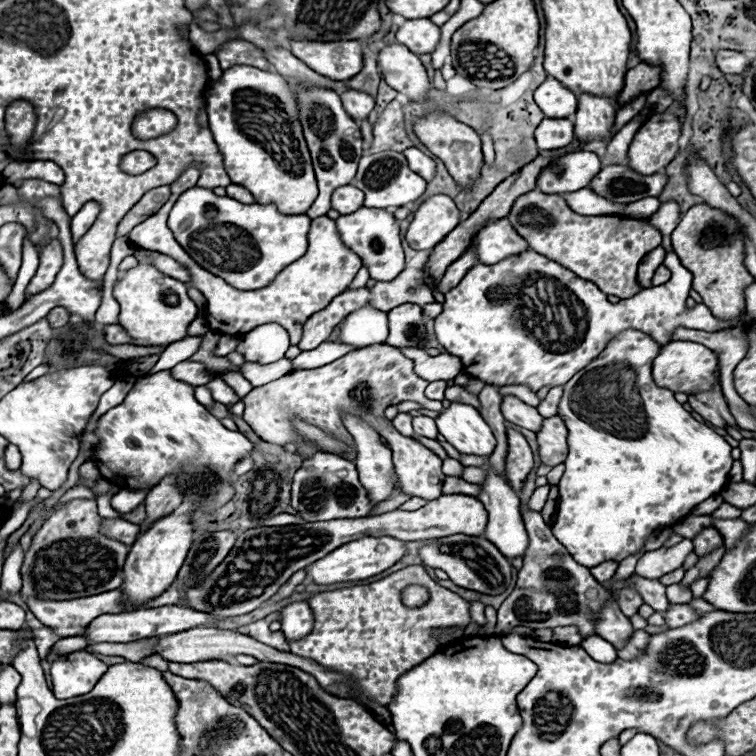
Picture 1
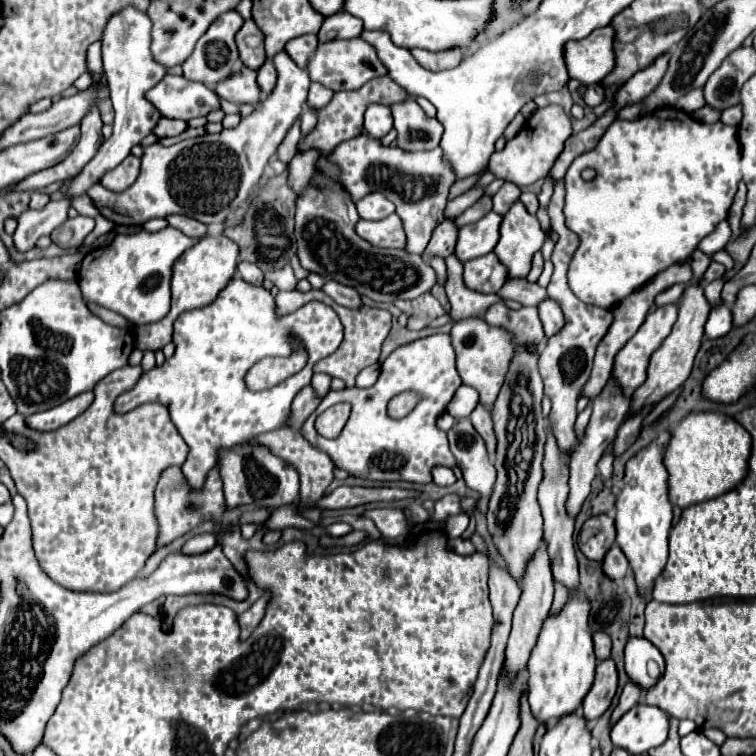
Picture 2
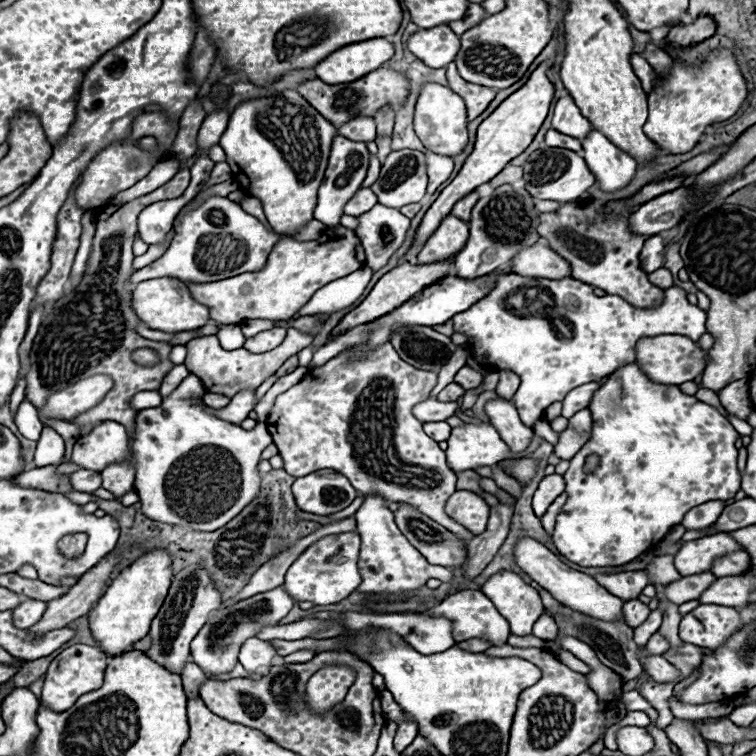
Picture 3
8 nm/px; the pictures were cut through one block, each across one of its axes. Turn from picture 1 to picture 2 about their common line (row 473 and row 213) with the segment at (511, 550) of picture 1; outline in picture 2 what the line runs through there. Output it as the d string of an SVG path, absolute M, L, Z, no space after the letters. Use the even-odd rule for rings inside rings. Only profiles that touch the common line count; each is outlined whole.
M488 212L484 218L480 218L474 224L466 224L460 228L458 242L456 242L456 258L464 264L472 258L484 256L494 250L498 244L498 228L500 228L502 216L496 212Z

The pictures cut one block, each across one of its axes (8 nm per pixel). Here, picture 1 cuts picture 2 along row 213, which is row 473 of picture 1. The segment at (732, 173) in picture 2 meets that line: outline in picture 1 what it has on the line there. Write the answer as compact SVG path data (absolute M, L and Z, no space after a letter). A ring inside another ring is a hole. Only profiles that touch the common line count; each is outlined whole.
M628 330L608 344L588 368L582 368L568 384L564 384L558 416L570 430L570 454L564 462L566 472L558 484L560 502L552 534L566 546L578 564L588 568L608 560L622 562L624 558L638 554L654 530L676 524L688 516L694 506L722 492L728 482L728 472L734 462L730 456L732 446L716 434L714 428L698 422L684 410L672 390L654 384L650 368L658 352L660 344L648 334Z

